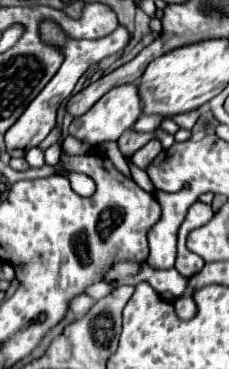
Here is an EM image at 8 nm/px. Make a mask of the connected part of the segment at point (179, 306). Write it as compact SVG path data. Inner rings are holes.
M181 297L181 299L175 301L173 305L175 305L175 313L177 313L177 317L183 319L183 321L193 319L193 315L197 313L197 305L195 305L195 301L193 301L191 297Z

